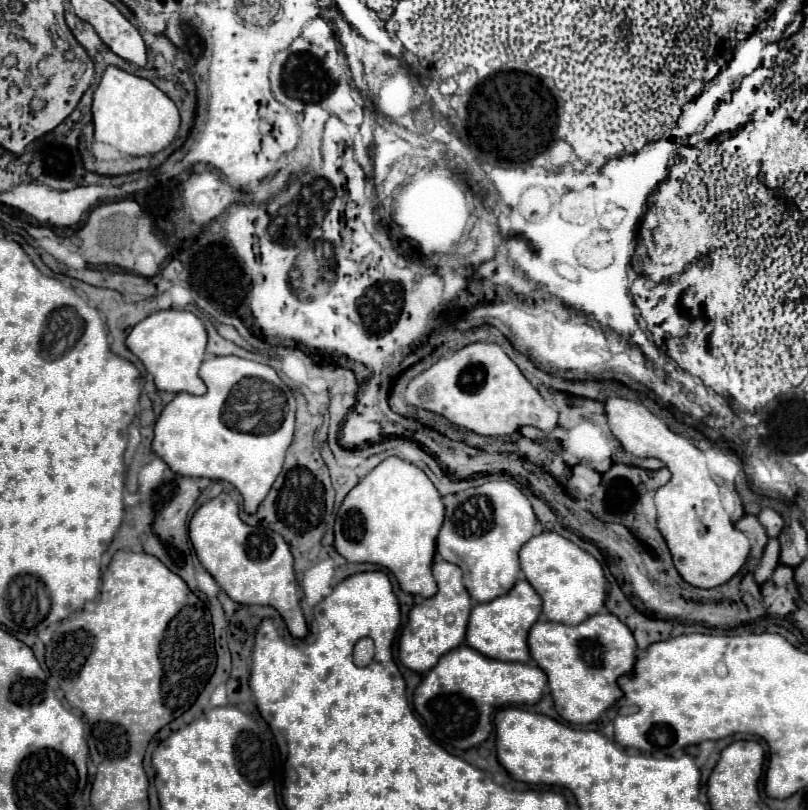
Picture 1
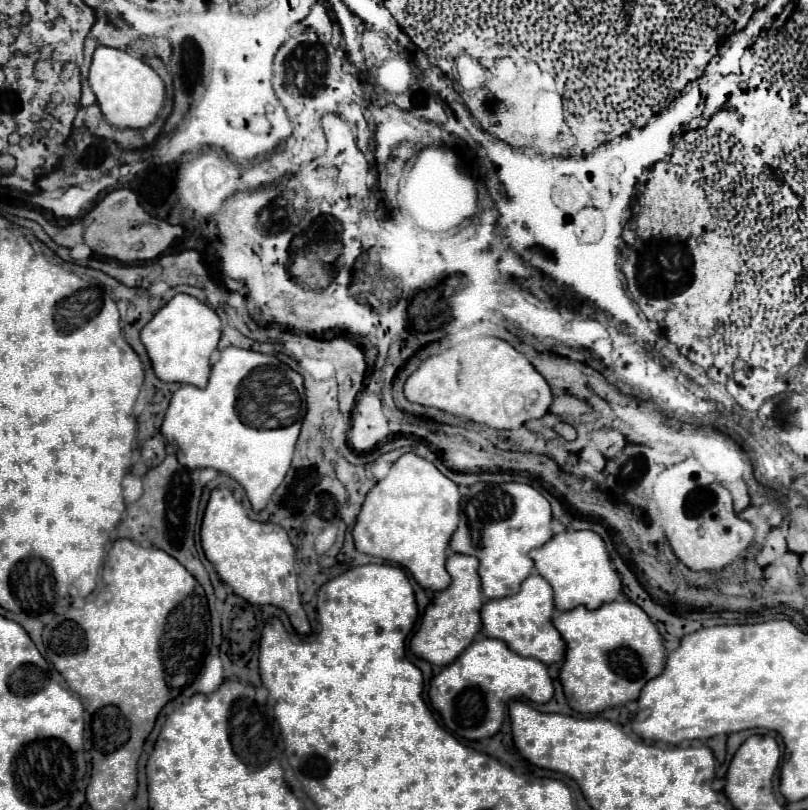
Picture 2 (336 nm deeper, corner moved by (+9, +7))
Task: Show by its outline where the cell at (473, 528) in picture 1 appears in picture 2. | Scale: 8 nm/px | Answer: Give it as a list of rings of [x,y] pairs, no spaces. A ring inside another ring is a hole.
[[[511,481],[511,483],[475,483],[467,491],[467,497],[463,503],[463,515],[461,515],[457,531],[451,537],[449,547],[455,553],[473,555],[479,559],[481,591],[487,599],[509,597],[509,595],[517,593],[521,581],[533,569],[529,551],[545,545],[553,537],[549,525],[551,525],[551,505],[535,487],[525,485],[525,483],[515,483],[515,481]]]

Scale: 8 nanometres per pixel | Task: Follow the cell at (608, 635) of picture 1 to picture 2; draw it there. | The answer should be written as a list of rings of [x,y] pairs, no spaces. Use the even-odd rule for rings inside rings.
[[[627,599],[605,603],[593,611],[585,607],[575,607],[571,611],[557,613],[553,617],[553,625],[561,633],[561,639],[567,645],[563,655],[563,665],[559,671],[559,681],[563,685],[563,693],[571,709],[579,713],[601,713],[609,707],[635,701],[645,681],[657,677],[665,667],[665,647],[661,635],[657,633],[657,627],[649,621],[647,613],[641,607],[633,605]]]

